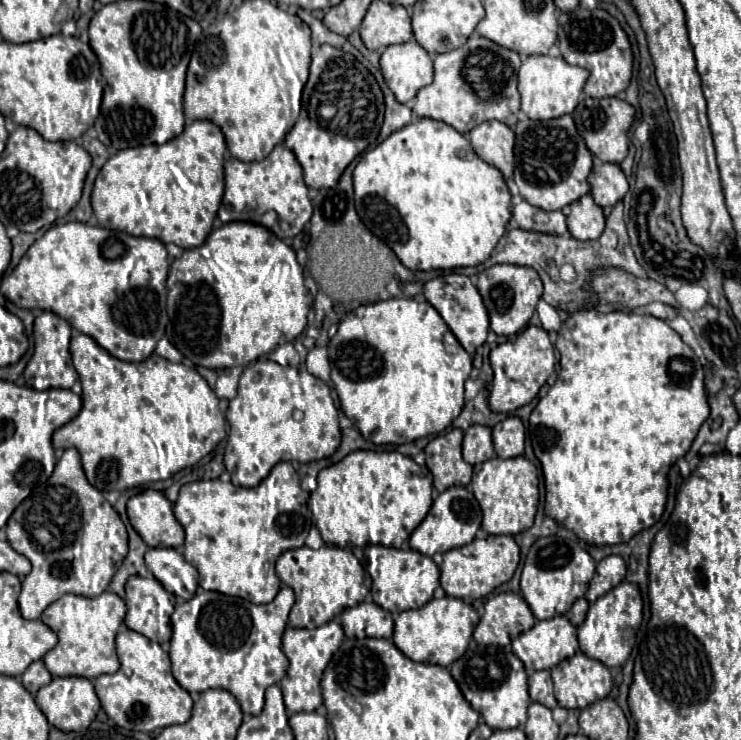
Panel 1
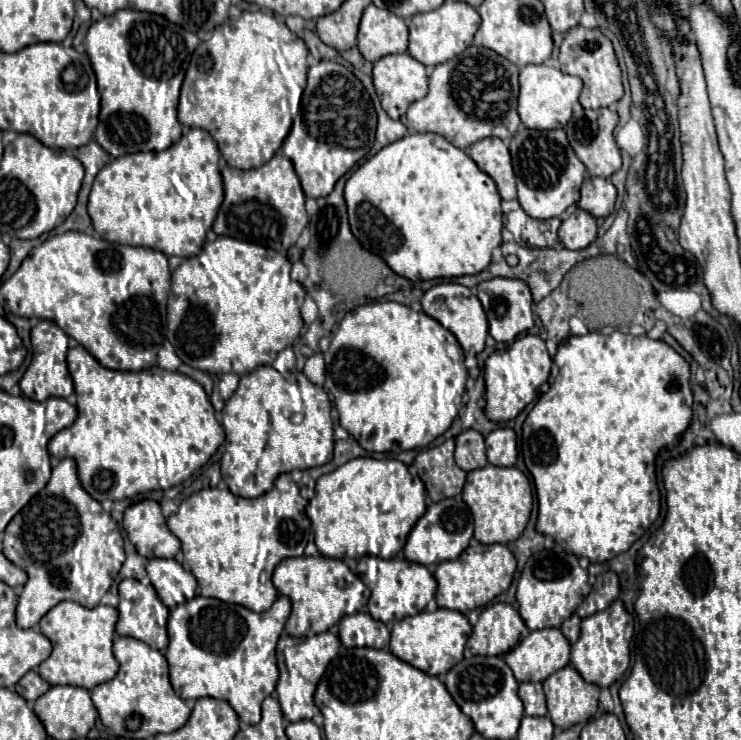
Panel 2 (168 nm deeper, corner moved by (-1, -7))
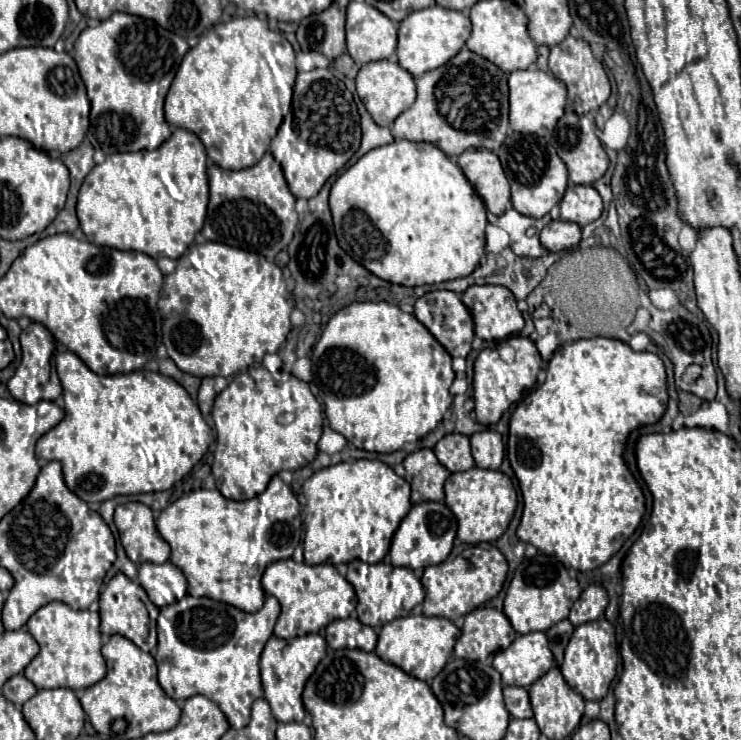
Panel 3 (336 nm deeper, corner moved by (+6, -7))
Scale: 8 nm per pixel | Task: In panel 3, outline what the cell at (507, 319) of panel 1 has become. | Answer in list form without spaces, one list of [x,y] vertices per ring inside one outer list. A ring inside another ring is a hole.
[[[471,285],[461,301],[473,317],[475,335],[483,341],[501,341],[519,333],[525,325],[513,293],[505,287]]]

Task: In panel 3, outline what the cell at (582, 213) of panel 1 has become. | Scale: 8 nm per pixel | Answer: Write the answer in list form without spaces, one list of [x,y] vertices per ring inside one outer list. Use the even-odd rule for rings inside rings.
[[[551,221],[549,225],[545,225],[541,229],[539,239],[541,239],[541,245],[547,251],[559,253],[559,251],[565,251],[565,249],[571,249],[571,247],[579,245],[581,227],[573,225],[569,221]]]

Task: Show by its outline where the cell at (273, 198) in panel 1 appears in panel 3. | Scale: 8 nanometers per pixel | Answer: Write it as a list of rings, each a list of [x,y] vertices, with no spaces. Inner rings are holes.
[[[267,151],[257,165],[241,171],[227,171],[219,165],[211,165],[207,177],[209,209],[201,235],[209,241],[259,253],[273,261],[273,257],[293,239],[299,217],[295,211],[295,197],[291,195],[281,165],[277,165],[271,151]]]

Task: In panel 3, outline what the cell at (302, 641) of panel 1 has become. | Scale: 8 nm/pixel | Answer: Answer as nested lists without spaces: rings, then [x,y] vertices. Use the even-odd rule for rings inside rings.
[[[303,635],[303,637],[295,637],[295,639],[279,639],[279,637],[271,637],[261,653],[261,681],[263,681],[263,695],[267,699],[267,703],[271,705],[273,717],[281,723],[289,723],[289,721],[303,721],[305,717],[305,707],[301,701],[301,693],[305,687],[305,681],[309,679],[309,675],[315,671],[317,663],[325,657],[327,651],[327,643],[321,635]]]

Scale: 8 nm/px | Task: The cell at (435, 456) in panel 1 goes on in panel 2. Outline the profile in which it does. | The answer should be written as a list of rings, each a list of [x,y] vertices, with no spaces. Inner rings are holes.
[[[446,439],[442,445],[422,451],[414,465],[418,467],[418,475],[434,503],[446,497],[462,495],[468,473],[454,461],[454,439]]]

